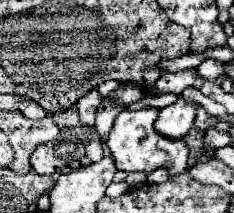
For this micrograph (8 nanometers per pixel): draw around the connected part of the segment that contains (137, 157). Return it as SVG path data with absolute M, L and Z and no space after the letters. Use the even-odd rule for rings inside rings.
M147 108L147 110L137 110L137 112L123 110L117 116L117 120L105 140L105 144L111 150L113 160L117 164L117 170L151 174L157 168L165 168L169 172L169 176L177 176L189 168L189 164L187 164L189 146L183 140L169 140L163 134L159 134L153 126L157 120L157 114L159 114L157 108Z

